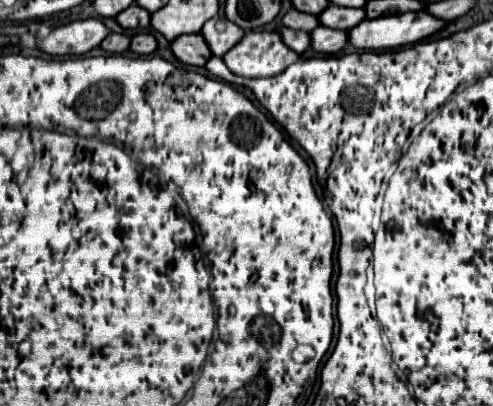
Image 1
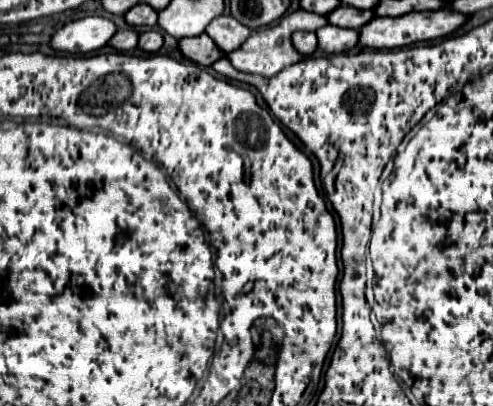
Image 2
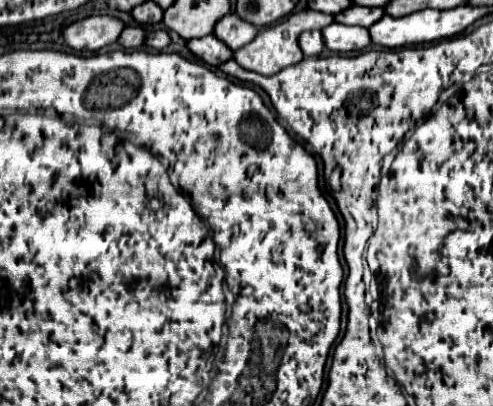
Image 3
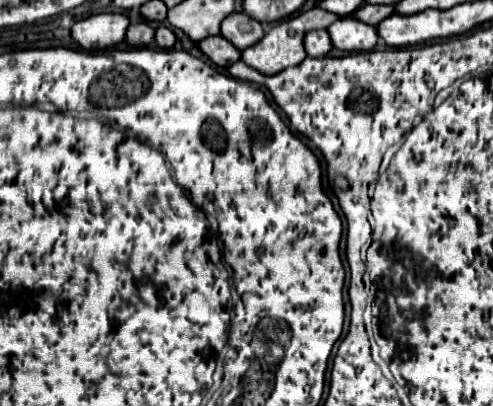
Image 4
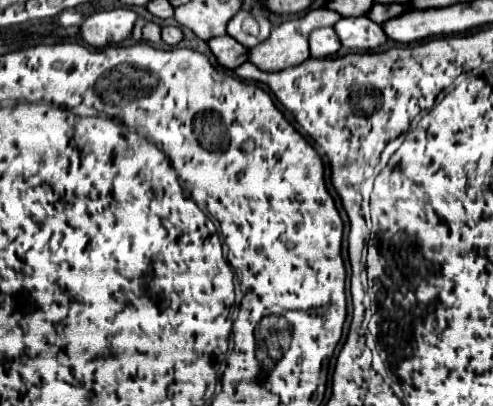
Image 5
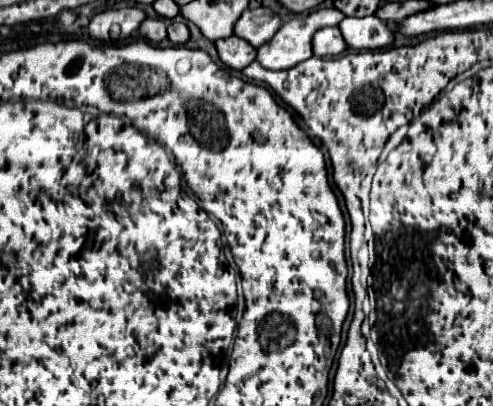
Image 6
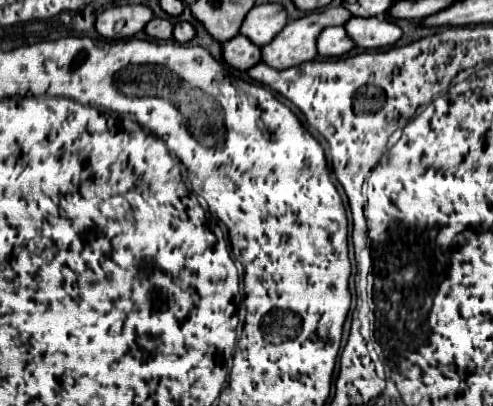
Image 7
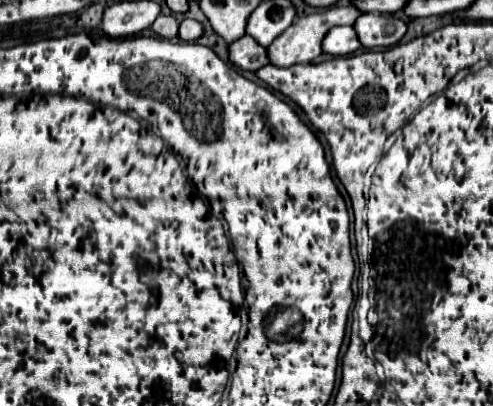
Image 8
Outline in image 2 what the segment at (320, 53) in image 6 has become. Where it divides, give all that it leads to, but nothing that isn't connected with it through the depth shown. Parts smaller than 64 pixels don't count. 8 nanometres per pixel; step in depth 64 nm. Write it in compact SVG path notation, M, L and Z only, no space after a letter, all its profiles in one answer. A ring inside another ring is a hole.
M294 32L292 34L292 44L294 48L302 54L302 56L308 56L316 50L316 34L314 32Z

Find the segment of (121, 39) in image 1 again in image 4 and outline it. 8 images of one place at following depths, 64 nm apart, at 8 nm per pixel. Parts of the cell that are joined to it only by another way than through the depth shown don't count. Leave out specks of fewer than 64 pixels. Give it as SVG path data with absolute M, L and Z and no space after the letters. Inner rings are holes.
M146 22L140 24L132 24L126 32L126 44L130 46L148 46L154 42L154 28L148 26Z

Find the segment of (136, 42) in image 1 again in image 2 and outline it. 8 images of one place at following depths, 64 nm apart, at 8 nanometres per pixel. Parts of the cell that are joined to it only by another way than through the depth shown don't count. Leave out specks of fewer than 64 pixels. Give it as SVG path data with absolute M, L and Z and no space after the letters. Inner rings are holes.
M146 30L140 34L138 48L142 52L156 52L160 46L162 46L162 36L156 30Z

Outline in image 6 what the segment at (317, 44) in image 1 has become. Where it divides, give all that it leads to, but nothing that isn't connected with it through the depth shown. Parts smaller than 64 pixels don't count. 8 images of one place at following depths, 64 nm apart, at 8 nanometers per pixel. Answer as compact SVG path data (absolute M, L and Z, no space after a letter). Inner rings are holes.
M376 16L366 18L344 18L338 24L346 44L354 50L378 50L390 46L394 32L388 24L380 22Z

